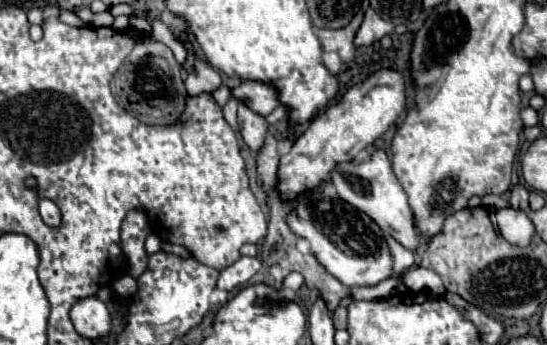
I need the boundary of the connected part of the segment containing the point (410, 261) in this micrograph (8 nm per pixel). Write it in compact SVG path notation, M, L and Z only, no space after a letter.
M385 234L385 240L389 244L389 250L393 252L393 268L397 274L409 270L413 264L415 264L415 256L411 250L407 248L401 248L401 244L397 244L397 240L393 240L393 236Z

